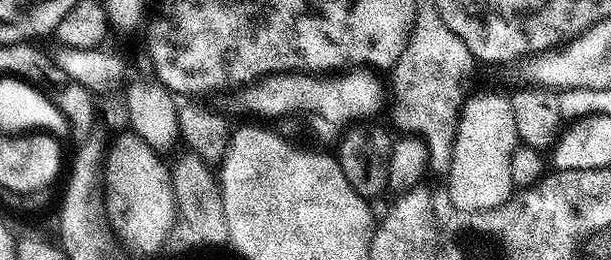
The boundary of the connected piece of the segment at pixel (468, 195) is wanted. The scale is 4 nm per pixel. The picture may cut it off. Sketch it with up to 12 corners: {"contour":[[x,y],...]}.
{"contour":[[477,91],[457,118],[449,199],[458,212],[515,194],[519,146],[506,92]]}

